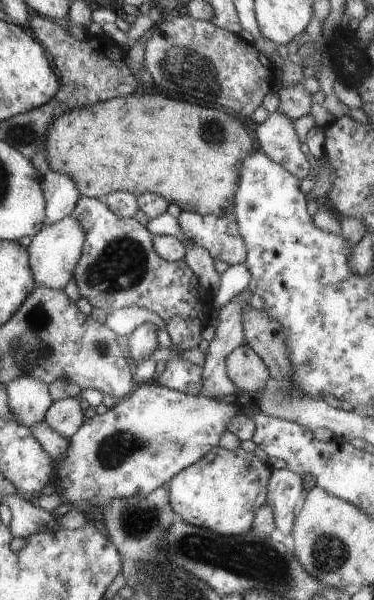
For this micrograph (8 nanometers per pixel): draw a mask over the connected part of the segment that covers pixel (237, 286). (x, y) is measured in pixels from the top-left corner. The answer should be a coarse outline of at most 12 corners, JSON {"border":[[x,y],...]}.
{"border":[[244,263],[220,274],[213,296],[215,311],[247,290],[252,275]]}

